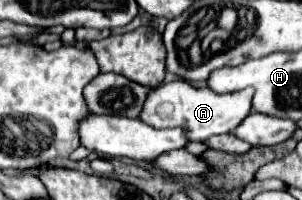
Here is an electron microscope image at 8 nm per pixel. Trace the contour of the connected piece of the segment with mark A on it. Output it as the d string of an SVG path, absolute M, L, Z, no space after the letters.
M178 78L148 92L148 100L144 102L140 118L152 128L184 128L184 132L188 132L188 140L206 142L210 136L232 132L248 116L252 94L252 88L216 94L208 88L196 88L190 82Z

